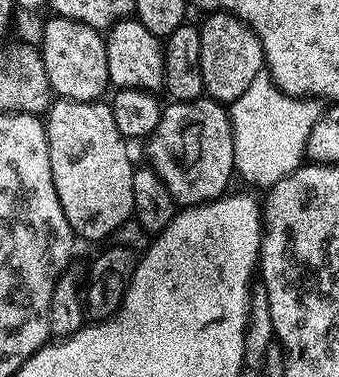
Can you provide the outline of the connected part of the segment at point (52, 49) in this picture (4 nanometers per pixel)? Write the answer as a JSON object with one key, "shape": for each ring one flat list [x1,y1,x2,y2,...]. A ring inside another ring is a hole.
{"shape":[[50,16,45,19,40,41,42,59,48,72,48,78,54,88,54,93,59,99,67,98,77,102,96,102,103,97,106,89,111,89,112,83,108,76,108,52,106,51,106,40,101,30,93,30,88,24,80,20,63,18,61,16]]}

